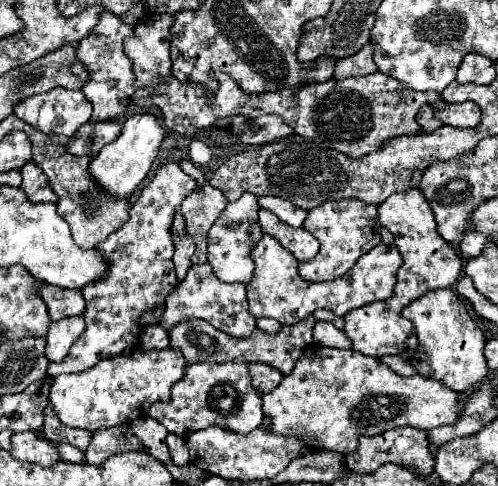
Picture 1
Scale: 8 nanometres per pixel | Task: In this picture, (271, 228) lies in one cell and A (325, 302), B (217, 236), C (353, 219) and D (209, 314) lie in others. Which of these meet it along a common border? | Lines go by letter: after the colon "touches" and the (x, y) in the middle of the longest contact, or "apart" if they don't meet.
A: touches (283, 246)
B: touches (259, 223)
C: touches (318, 243)
D: apart

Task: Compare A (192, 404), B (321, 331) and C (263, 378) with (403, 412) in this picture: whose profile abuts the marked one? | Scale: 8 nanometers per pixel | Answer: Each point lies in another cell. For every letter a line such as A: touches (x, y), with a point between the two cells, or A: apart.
A: touches (261, 405)
B: touches (332, 347)
C: touches (273, 387)

